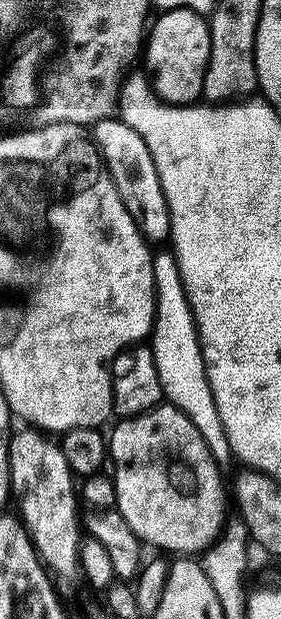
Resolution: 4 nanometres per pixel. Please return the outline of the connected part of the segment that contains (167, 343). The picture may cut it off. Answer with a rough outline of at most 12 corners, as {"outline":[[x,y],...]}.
{"outline":[[175,254],[152,257],[152,360],[164,399],[233,458]]}

